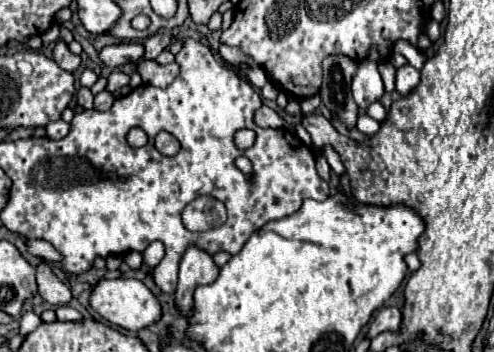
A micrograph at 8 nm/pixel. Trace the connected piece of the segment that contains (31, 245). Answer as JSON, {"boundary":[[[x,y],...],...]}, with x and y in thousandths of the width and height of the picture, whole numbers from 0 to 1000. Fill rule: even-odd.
{"boundary":[[[49,682],[49,693],[53,693],[57,716],[73,733],[85,733],[93,744],[121,744],[126,739],[121,716],[109,699],[101,699],[93,682]]]}

